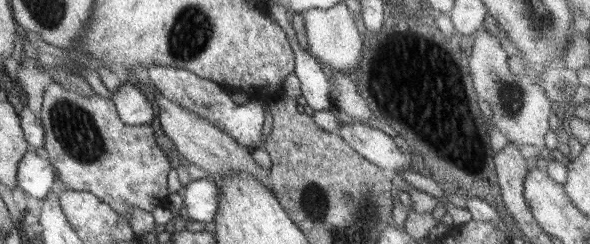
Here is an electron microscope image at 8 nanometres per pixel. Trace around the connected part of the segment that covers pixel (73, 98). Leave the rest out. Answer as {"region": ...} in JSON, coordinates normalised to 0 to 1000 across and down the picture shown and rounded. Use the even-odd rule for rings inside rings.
{"region":[[[92,328],[78,352],[71,402],[66,488],[75,533],[75,639],[114,779],[156,795],[217,906],[217,865],[227,848],[254,873],[264,844],[285,844],[281,721],[290,684],[278,623],[264,598],[254,512],[217,516],[200,484],[188,406],[132,389]]]}

